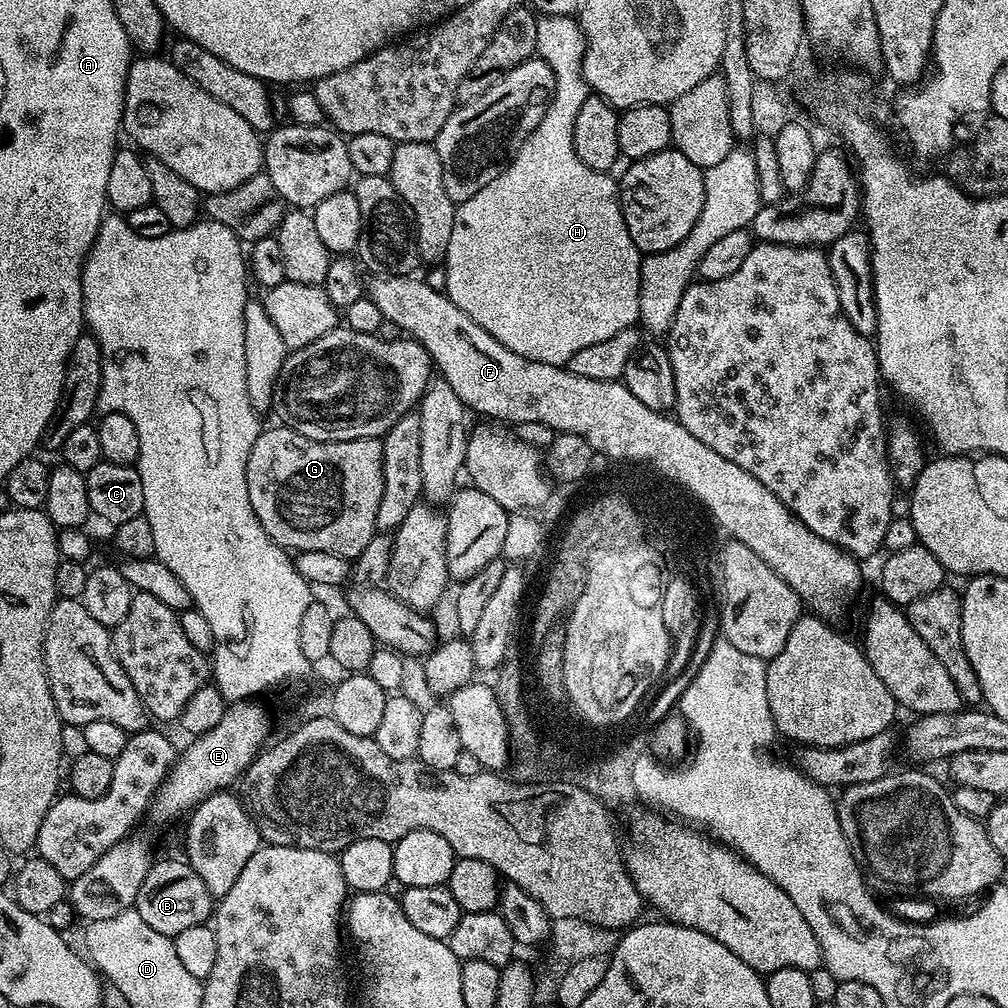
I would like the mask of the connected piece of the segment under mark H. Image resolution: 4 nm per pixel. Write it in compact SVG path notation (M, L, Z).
M540 16L538 19L538 42L536 50L539 59L554 70L554 94L552 101L548 104L546 114L542 122L522 142L518 154L490 182L490 186L482 186L474 198L466 198L466 202L456 205L454 214L454 230L450 234L448 249L442 261L446 272L446 286L443 291L458 306L458 310L466 310L482 330L486 330L502 346L514 350L514 354L522 354L522 358L530 358L534 362L546 362L547 364L567 365L578 350L585 346L594 346L594 342L602 342L622 330L633 327L640 319L638 310L638 290L640 289L640 261L642 254L638 246L634 246L634 238L630 238L630 230L626 230L624 215L620 209L620 197L618 195L618 180L615 175L598 170L590 170L590 166L582 166L578 154L574 154L574 121L578 119L578 110L582 107L582 102L590 94L590 89L584 77L584 32L580 29L579 23L571 16Z

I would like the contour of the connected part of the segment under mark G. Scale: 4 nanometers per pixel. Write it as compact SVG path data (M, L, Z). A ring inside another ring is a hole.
M275 426L265 427L260 437L254 442L254 450L250 450L250 458L246 458L246 490L250 494L250 506L254 506L254 514L258 522L262 522L262 530L270 534L270 538L285 550L305 552L306 550L326 550L326 554L338 554L352 562L356 556L362 554L366 544L370 542L376 531L376 519L378 518L378 502L382 502L382 443L379 439L358 438L346 442L322 442L311 440L302 434L298 434L292 428Z

